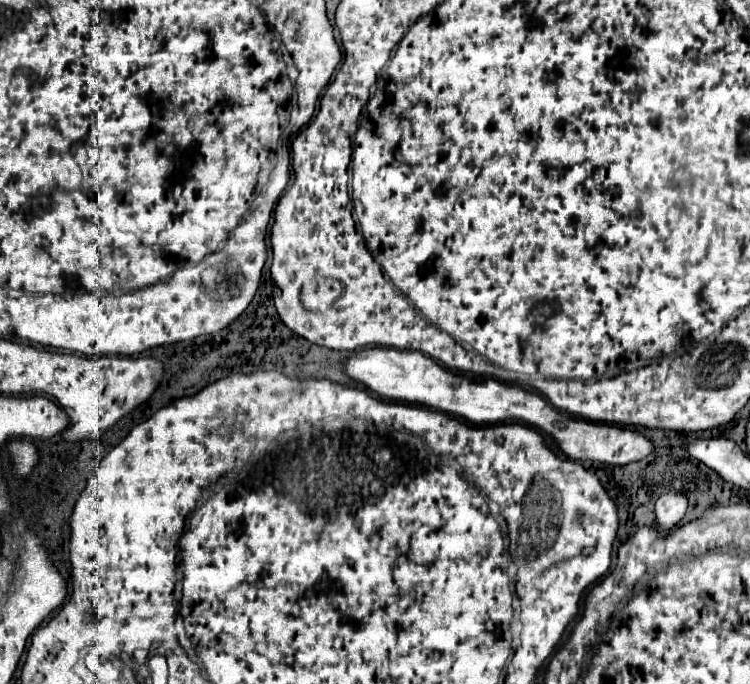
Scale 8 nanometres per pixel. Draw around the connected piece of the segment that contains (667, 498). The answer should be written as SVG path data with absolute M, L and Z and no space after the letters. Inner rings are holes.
M662 493L656 501L656 523L662 529L670 529L682 521L688 507L684 493Z

